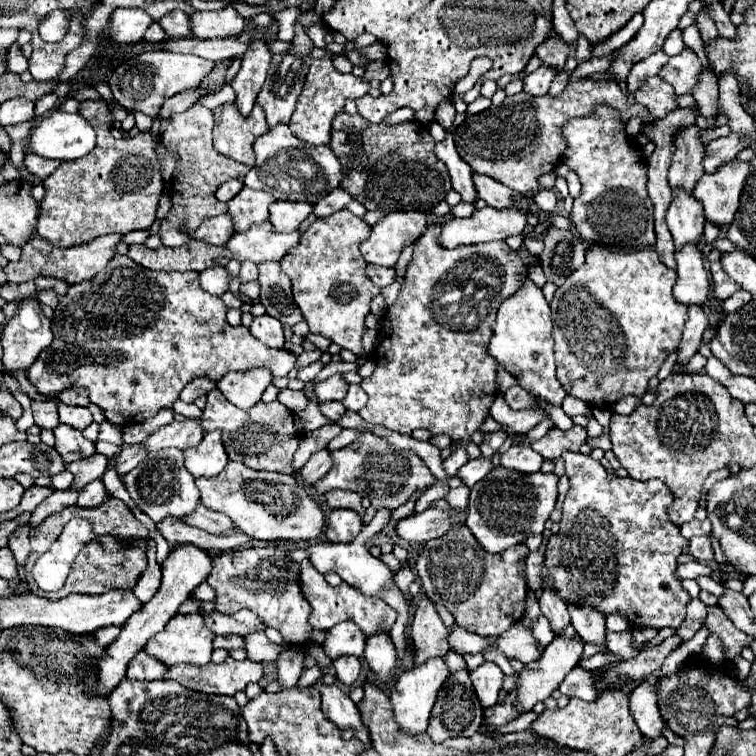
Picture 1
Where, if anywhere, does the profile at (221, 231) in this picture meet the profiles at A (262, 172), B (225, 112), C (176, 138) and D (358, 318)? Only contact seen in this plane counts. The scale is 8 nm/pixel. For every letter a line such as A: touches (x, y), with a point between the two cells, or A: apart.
A: apart
B: apart
C: touches (204, 219)
D: apart

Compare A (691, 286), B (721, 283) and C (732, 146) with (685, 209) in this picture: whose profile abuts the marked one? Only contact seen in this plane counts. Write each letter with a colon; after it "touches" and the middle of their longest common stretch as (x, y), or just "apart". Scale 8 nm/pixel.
A: touches (686, 245)
B: apart
C: apart

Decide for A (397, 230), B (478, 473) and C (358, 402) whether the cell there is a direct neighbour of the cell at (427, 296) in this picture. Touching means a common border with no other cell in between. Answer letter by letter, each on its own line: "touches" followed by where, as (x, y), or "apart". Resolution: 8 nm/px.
A: touches (421, 234)
B: touches (461, 466)
C: touches (367, 397)

